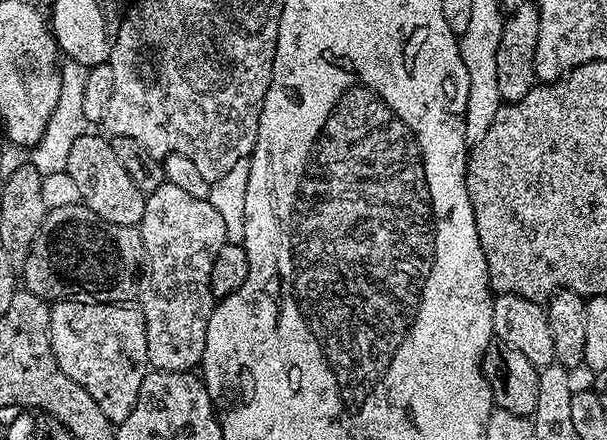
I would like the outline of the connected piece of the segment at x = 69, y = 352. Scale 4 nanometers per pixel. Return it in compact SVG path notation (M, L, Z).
M89 298L58 300L49 309L49 337L57 364L91 398L110 422L122 424L135 410L139 386L151 371L147 358L147 330L140 307L125 302L94 302Z

